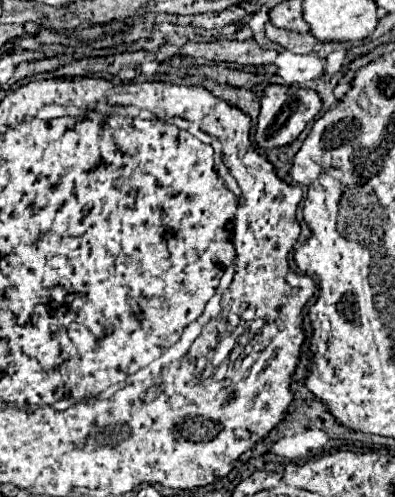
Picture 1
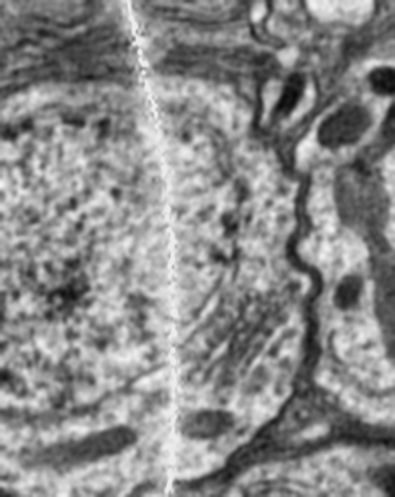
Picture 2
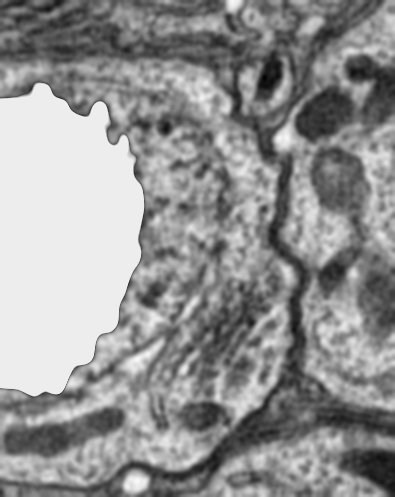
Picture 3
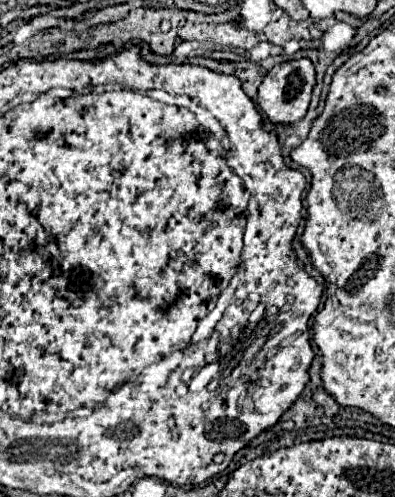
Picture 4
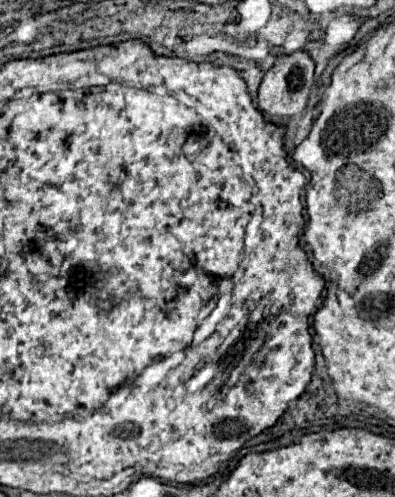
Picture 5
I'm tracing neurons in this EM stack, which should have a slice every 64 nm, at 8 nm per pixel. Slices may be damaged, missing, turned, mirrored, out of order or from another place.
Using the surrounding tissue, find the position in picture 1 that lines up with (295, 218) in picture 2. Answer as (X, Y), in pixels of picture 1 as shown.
(295, 224)

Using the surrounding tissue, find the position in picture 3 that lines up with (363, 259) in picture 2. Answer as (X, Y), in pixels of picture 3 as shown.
(344, 248)

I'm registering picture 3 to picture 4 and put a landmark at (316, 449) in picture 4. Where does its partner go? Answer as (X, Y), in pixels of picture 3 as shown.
(302, 433)

